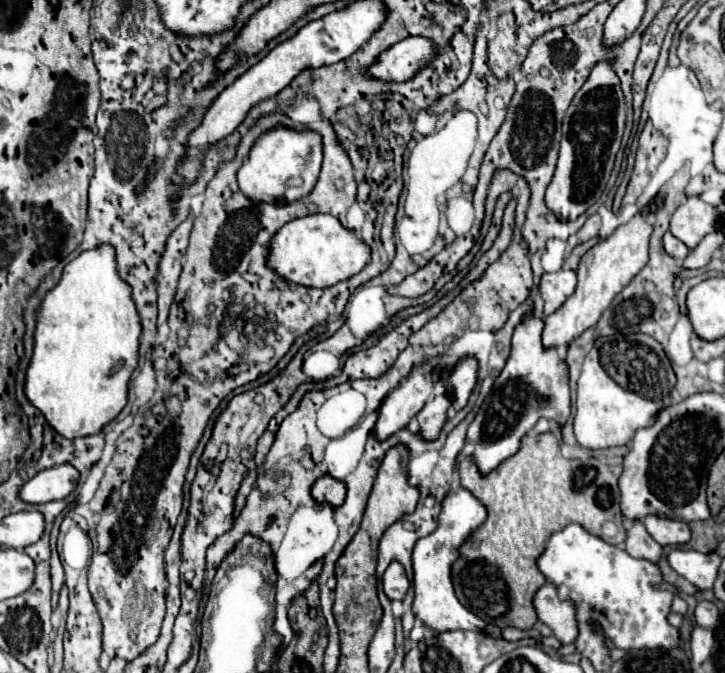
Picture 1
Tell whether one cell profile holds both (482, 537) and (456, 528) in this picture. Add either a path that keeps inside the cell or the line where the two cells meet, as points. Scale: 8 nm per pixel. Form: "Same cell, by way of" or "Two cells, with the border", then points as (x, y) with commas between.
Two cells, with the border (461, 487), (471, 492), (485, 506), (487, 519), (476, 530), (473, 530), (469, 537), (461, 544), (459, 557), (451, 566), (453, 585)

